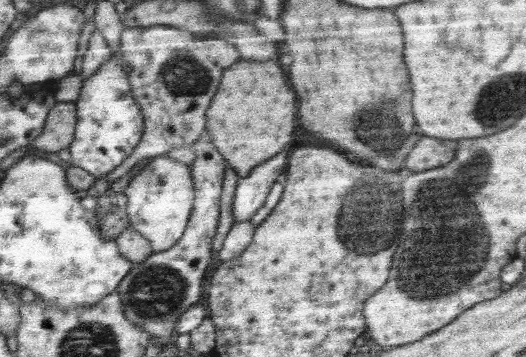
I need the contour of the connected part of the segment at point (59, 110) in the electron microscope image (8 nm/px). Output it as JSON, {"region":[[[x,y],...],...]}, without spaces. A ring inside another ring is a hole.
{"region":[[[76,102],[56,103],[48,113],[46,128],[28,148],[44,152],[64,150],[75,140],[75,126],[78,122]]]}

